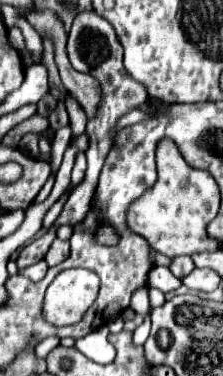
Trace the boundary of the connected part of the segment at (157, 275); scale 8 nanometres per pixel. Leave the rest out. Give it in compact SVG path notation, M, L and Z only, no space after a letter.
M155 267L155 269L151 269L151 277L149 277L147 287L155 287L163 293L169 293L169 291L181 287L181 279L177 279L167 267Z

